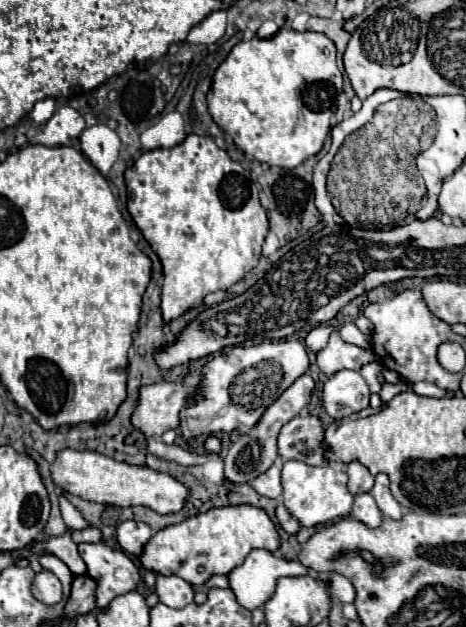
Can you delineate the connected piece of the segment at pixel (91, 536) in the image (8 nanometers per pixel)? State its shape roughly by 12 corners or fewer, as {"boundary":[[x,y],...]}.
{"boundary":[[86,527],[72,533],[74,543],[98,543],[100,531]]}

